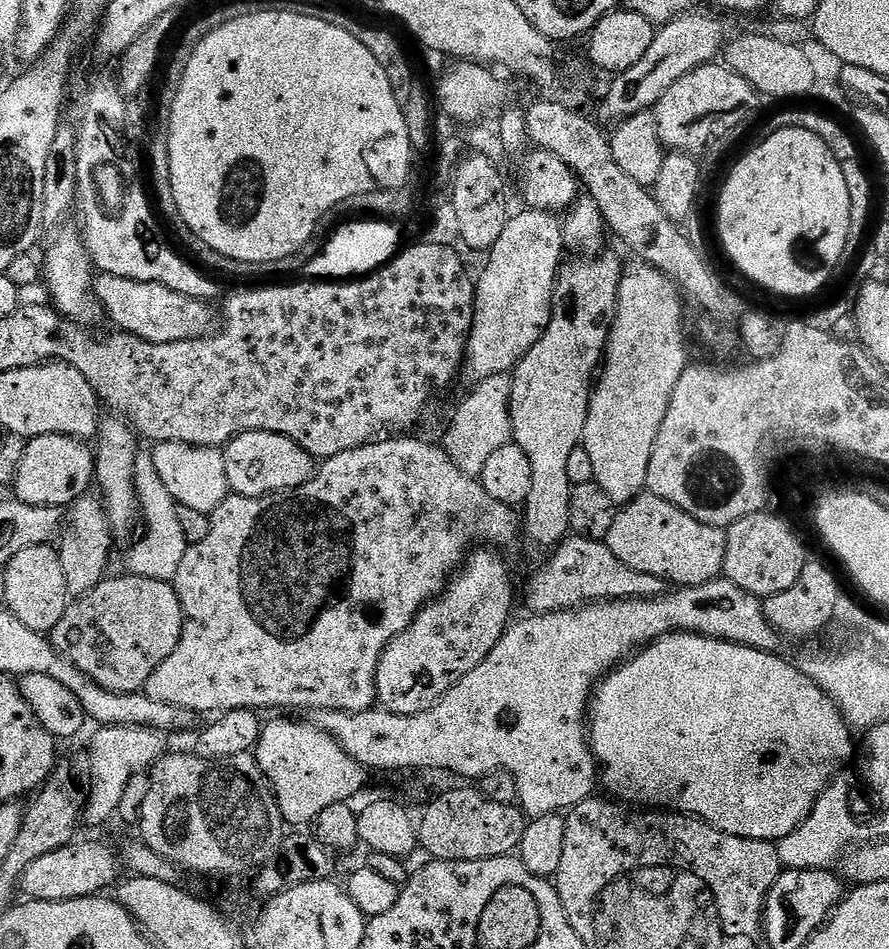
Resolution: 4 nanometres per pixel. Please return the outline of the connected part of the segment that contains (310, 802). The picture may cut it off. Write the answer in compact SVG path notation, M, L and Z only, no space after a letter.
M272 720L268 724L267 721L260 729L260 741L255 746L254 755L266 778L272 783L285 821L289 825L296 824L292 826L311 825L318 818L318 814L326 810L326 806L351 801L351 796L356 796L363 790L369 776L364 765L350 758L350 754L342 750L340 743L329 732L324 732L312 722L299 724L296 720Z

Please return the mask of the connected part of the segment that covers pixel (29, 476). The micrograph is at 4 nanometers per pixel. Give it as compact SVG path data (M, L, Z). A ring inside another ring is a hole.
M62 434L34 436L28 440L26 454L22 454L22 466L18 466L14 496L30 506L64 510L85 495L93 487L95 479L96 457L85 441Z

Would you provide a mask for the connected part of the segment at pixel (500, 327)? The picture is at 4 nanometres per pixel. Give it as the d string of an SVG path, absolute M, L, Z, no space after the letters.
M533 208L523 211L509 215L506 230L487 253L488 265L474 280L474 318L462 369L463 379L471 382L511 373L542 338L552 317L556 277L566 256L564 225L557 213Z

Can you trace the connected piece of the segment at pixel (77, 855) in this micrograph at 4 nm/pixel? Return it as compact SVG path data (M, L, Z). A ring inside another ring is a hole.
M81 842L76 843L70 843L67 844L66 847L60 847L58 850L51 851L50 854L43 855L42 858L38 858L37 861L32 862L30 866L26 868L26 870L23 872L23 878L21 880L21 891L25 892L25 897L28 897L29 899L33 900L40 900L40 901L70 901L70 900L76 900L78 897L88 897L88 896L95 896L99 895L100 893L103 893L104 891L107 891L108 887L111 889L121 877L120 873L120 864L122 868L122 860L119 856L119 853L116 851L114 852L113 848L102 843L102 842L84 842L80 844Z

